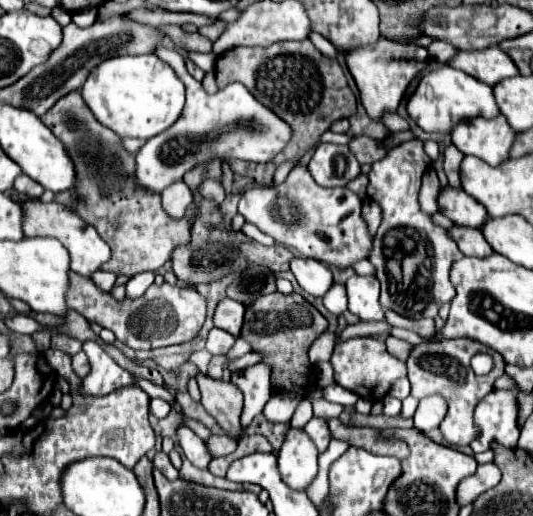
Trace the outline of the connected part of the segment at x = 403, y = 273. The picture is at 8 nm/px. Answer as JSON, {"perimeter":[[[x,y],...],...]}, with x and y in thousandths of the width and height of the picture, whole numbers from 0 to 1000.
{"perimeter":[[[784,267],[732,289],[728,300],[705,312],[690,335],[690,382],[720,409],[720,424],[702,459],[702,483],[694,490],[694,510],[702,510],[705,537],[717,548],[717,595],[747,603],[750,610],[784,603],[784,610],[814,618],[822,599],[856,572],[844,548],[844,517],[871,494],[837,455],[837,444],[814,436],[807,417],[799,417],[784,397],[788,347],[807,316],[811,308],[795,297],[792,273]]]}

